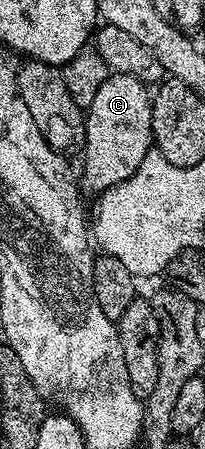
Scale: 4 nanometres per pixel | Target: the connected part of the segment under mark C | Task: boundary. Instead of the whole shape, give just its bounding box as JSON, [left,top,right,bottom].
[83,73,154,195]

